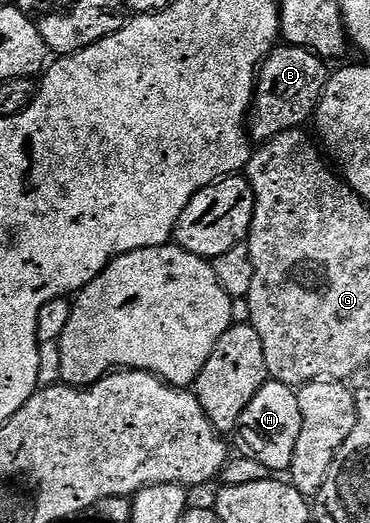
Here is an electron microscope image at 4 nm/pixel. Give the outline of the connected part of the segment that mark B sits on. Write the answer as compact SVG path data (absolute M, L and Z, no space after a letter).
M282 44L265 58L257 75L253 104L247 114L247 132L254 142L264 143L288 129L300 129L317 112L317 104L331 76L326 62L312 49Z

